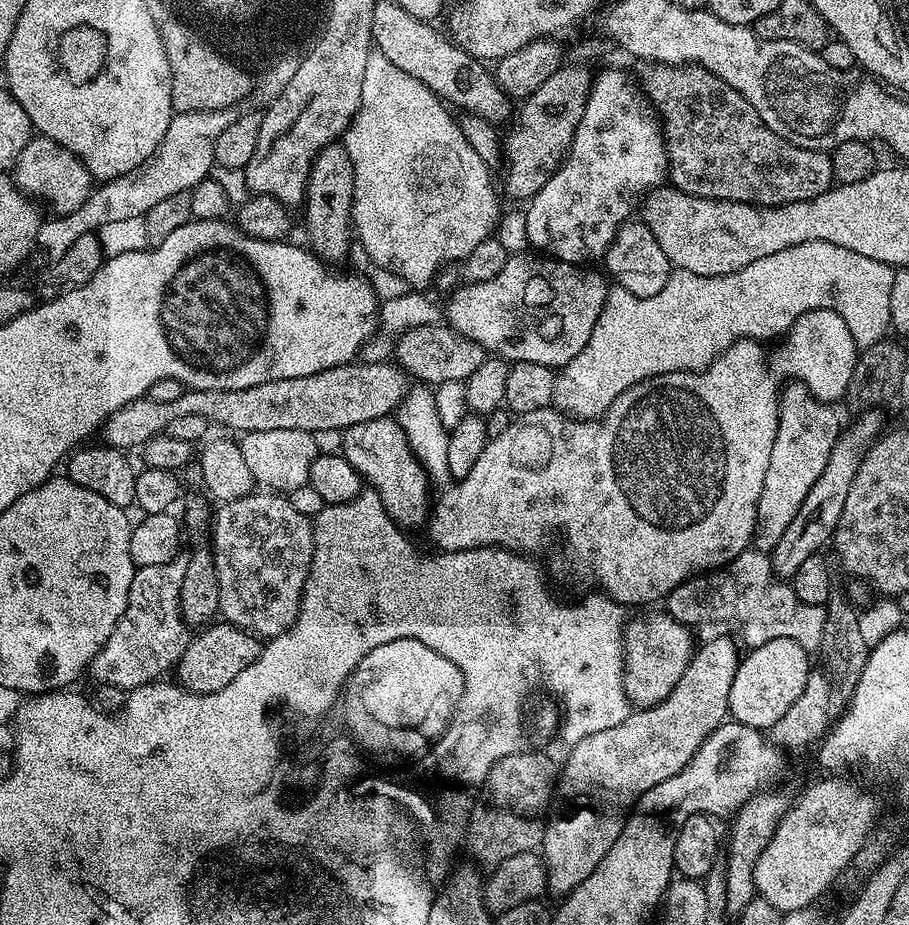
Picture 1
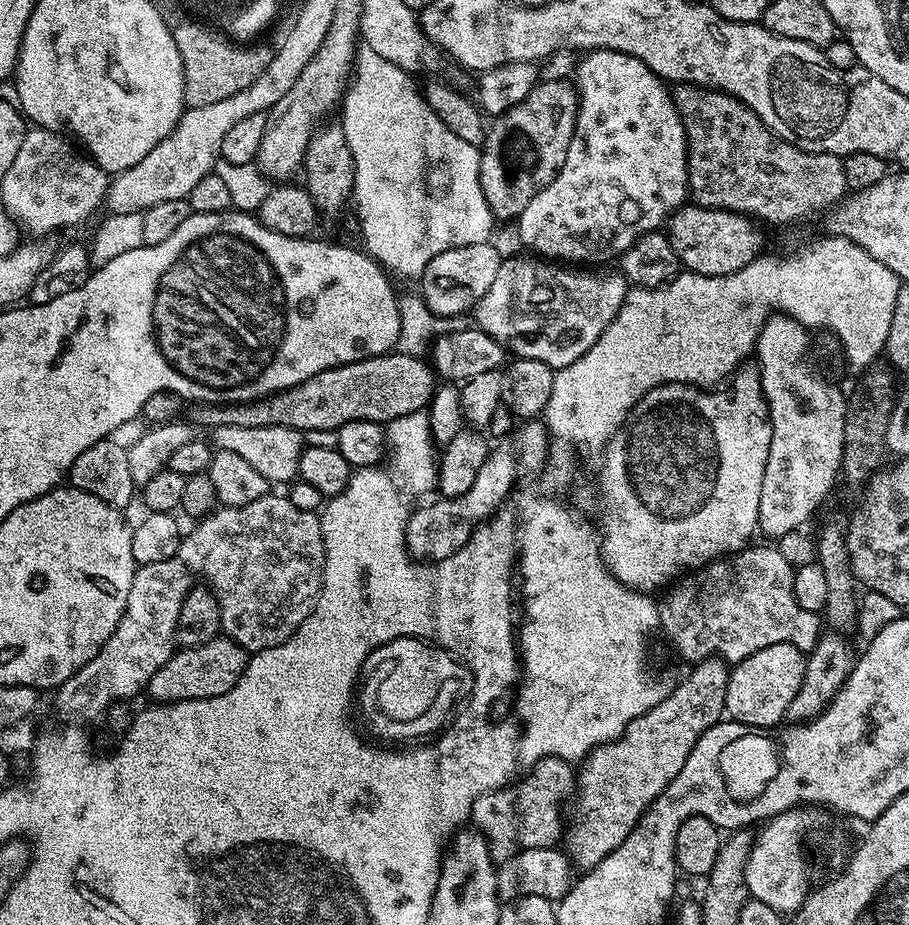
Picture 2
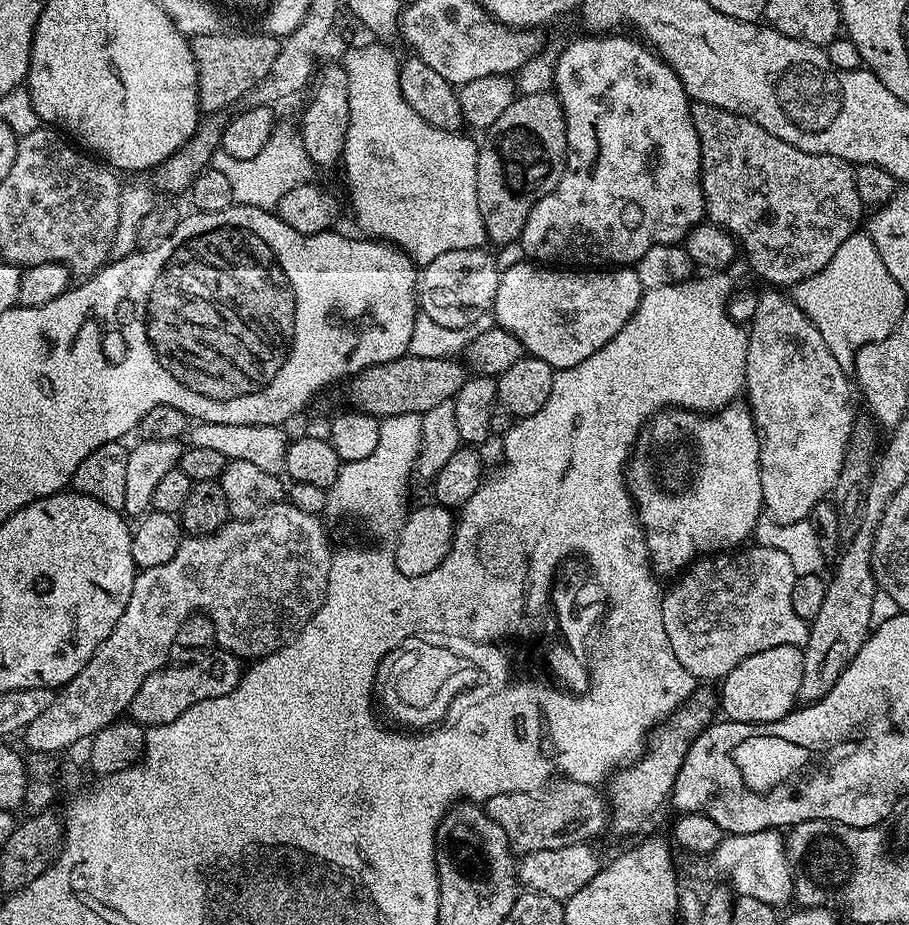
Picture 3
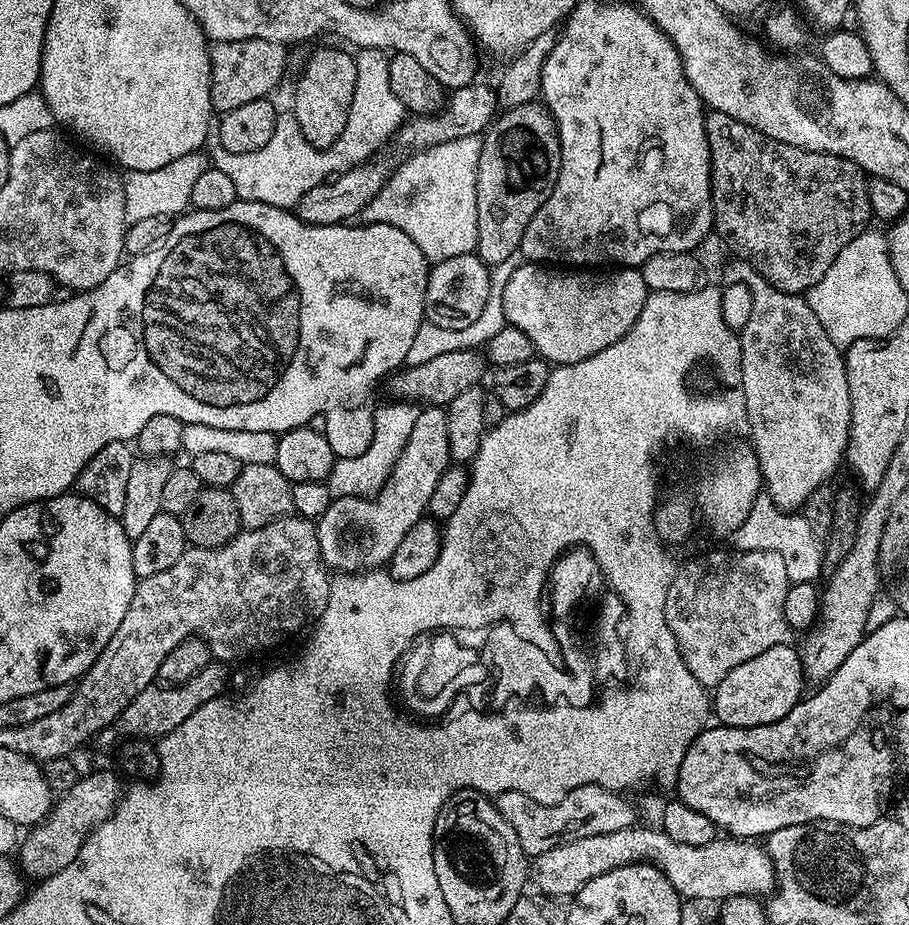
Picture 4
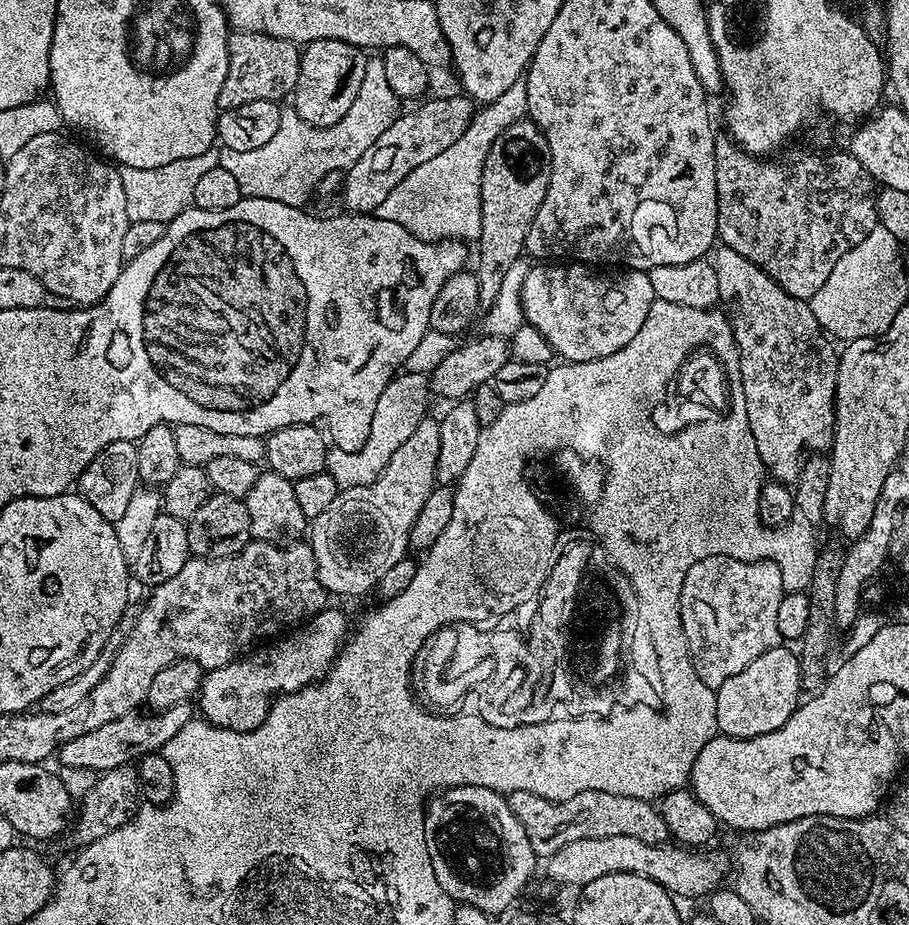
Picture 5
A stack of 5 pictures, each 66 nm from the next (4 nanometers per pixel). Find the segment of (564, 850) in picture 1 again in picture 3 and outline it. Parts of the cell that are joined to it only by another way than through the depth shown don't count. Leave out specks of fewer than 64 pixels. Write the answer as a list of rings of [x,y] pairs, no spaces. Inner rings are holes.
[[[708,686],[697,687],[692,696],[676,709],[675,713],[668,717],[667,721],[652,729],[647,737],[647,748],[643,756],[632,764],[621,767],[612,773],[606,781],[606,803],[610,809],[610,832],[616,836],[632,836],[663,804],[671,797],[672,787],[678,778],[678,770],[682,770],[682,762],[690,750],[693,740],[713,723],[715,712],[718,712],[718,696]]]

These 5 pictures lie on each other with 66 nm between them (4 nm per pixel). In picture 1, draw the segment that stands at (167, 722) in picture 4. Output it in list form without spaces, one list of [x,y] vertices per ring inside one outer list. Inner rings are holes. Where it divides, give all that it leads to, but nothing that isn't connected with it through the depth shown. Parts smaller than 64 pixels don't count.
[[[216,622],[191,637],[174,669],[175,679],[181,688],[189,688],[192,692],[210,694],[222,690],[222,686],[230,686],[250,662],[260,659],[261,641],[246,629],[237,628],[227,622]]]

